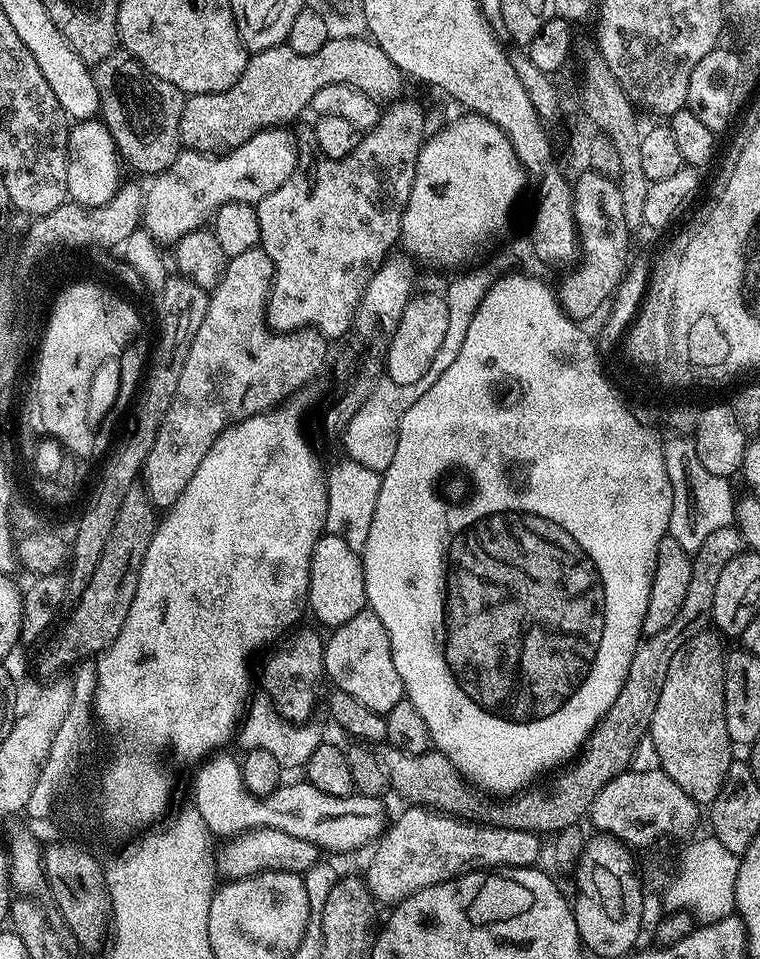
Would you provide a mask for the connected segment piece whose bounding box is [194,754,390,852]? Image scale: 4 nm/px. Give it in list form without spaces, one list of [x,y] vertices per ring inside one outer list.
[[[213,755],[195,769],[194,806],[198,814],[202,814],[213,837],[236,836],[248,828],[273,828],[294,834],[294,838],[310,842],[317,850],[324,851],[325,848],[328,852],[356,852],[368,843],[371,845],[379,841],[386,831],[390,816],[384,813],[383,799],[359,794],[334,798],[334,794],[322,794],[322,790],[307,782],[284,782],[269,796],[251,796],[240,776],[237,757],[224,755]]]

